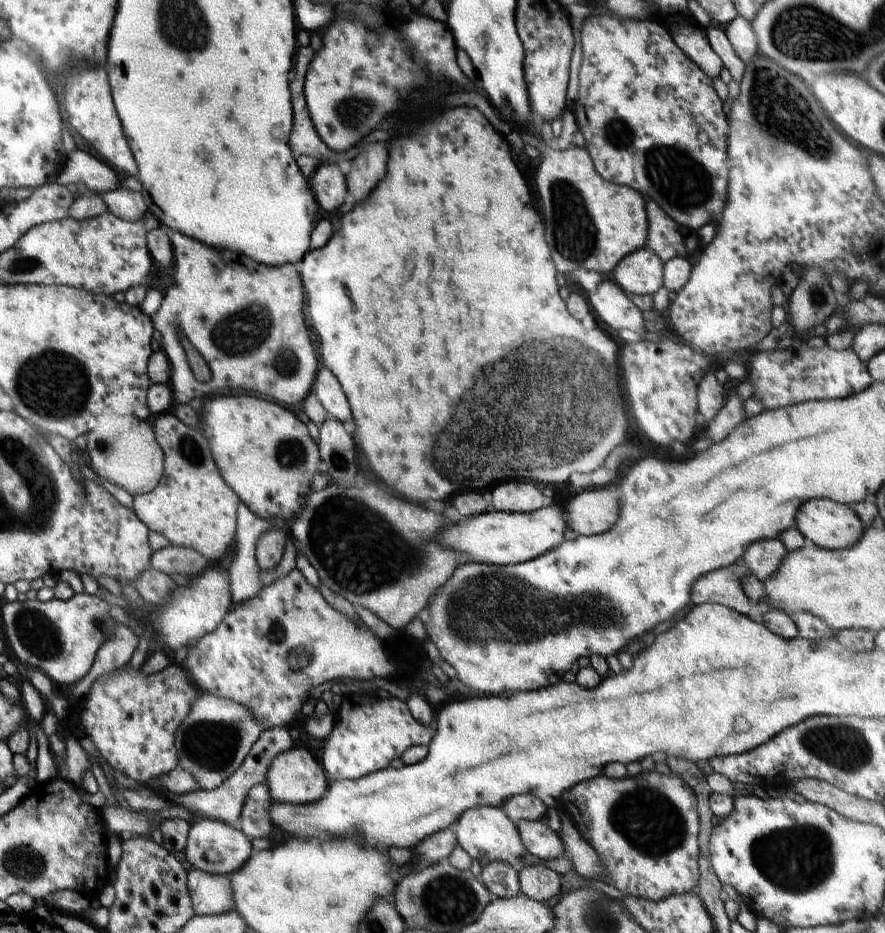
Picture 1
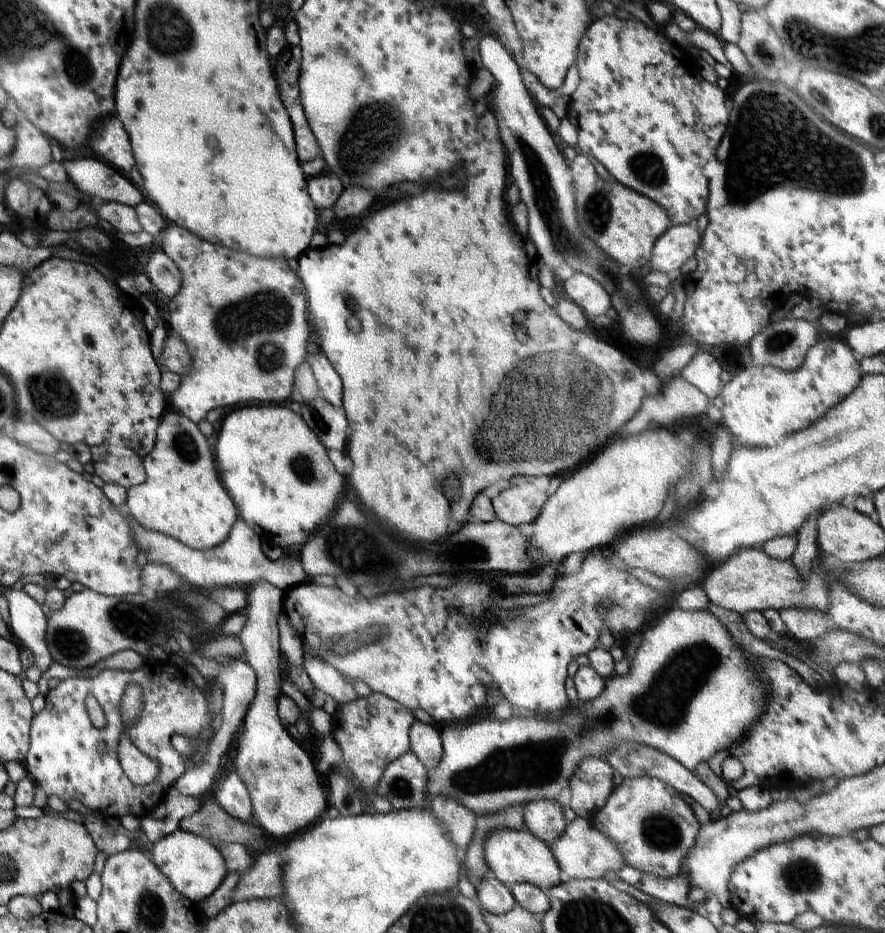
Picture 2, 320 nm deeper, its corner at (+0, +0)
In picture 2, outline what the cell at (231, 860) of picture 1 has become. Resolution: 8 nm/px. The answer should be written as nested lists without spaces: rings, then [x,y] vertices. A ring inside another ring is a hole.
[[[181,829],[154,843],[151,854],[152,862],[158,866],[158,870],[162,870],[168,882],[172,882],[172,886],[190,902],[207,900],[220,888],[228,874],[226,858],[222,856],[222,850],[214,846],[214,842]]]

